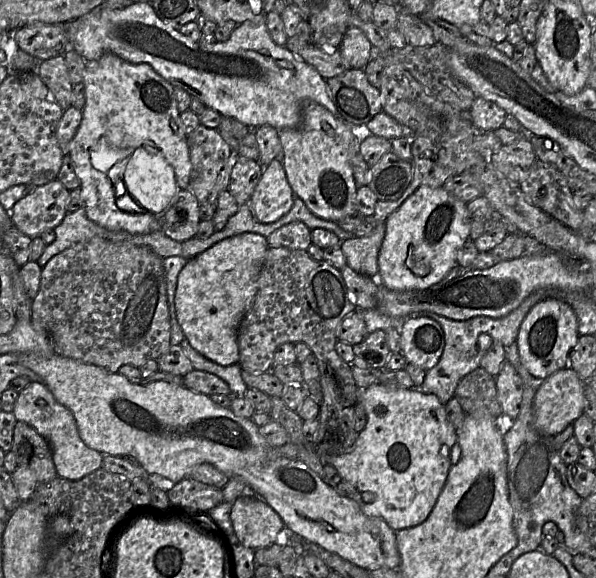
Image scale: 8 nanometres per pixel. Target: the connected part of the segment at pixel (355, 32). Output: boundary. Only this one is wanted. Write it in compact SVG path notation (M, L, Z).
M357 27L346 30L338 51L347 68L364 69L374 55L374 48L366 35Z

